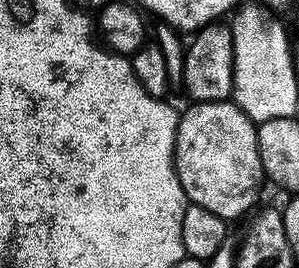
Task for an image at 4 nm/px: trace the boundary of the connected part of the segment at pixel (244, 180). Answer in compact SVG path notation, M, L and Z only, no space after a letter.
M219 100L210 104L197 104L193 103L192 108L188 108L179 117L176 125L176 173L180 179L180 184L184 188L184 195L191 203L202 206L206 210L210 210L214 214L224 217L225 220L232 222L235 221L235 216L240 216L252 203L256 200L256 195L260 192L260 180L262 181L262 169L260 166L260 155L258 154L258 142L256 141L256 124L252 119L243 112L242 109L236 107L235 103L225 102Z

